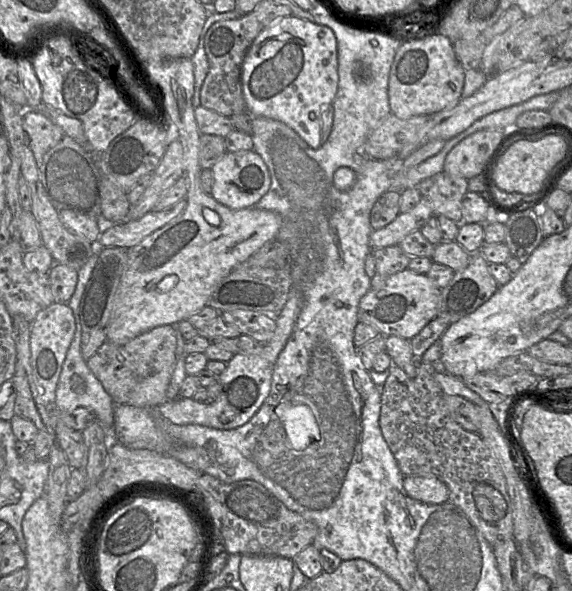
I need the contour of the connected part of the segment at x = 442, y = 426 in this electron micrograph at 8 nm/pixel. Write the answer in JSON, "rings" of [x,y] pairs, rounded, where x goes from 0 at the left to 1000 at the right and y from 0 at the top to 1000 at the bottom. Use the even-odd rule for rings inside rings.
{"rings":[[[736,614],[729,618],[729,635],[724,640],[717,640],[705,626],[694,623],[682,624],[682,633],[675,641],[673,648],[664,657],[666,662],[666,694],[663,706],[663,719],[668,736],[685,765],[694,787],[706,805],[759,805],[776,816],[785,827],[785,846],[797,856],[801,856],[832,888],[839,902],[844,905],[848,914],[862,924],[867,917],[883,917],[899,910],[899,888],[897,888],[897,854],[890,843],[885,810],[879,799],[869,783],[867,777],[860,770],[858,761],[850,755],[843,741],[827,731],[815,729],[801,716],[797,716],[787,702],[787,697],[778,682],[776,663],[766,651],[759,640],[760,626],[755,616]]]}

